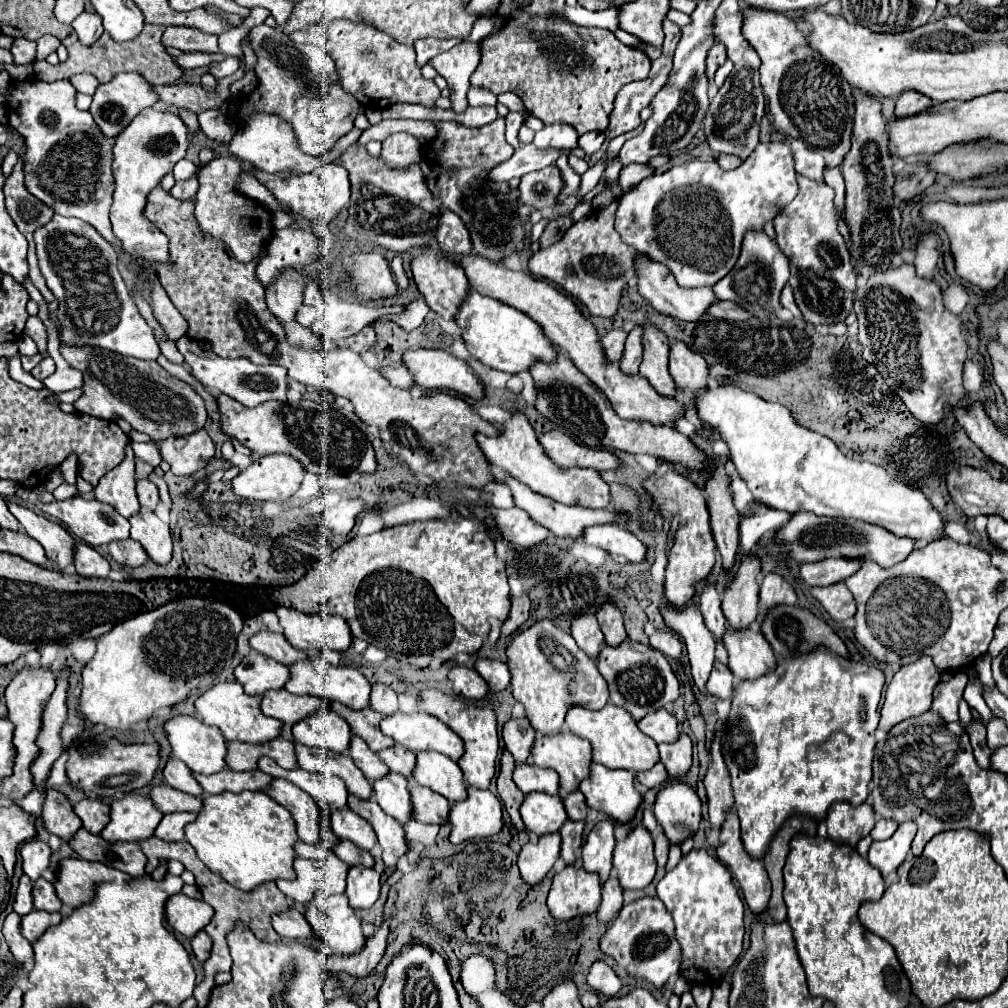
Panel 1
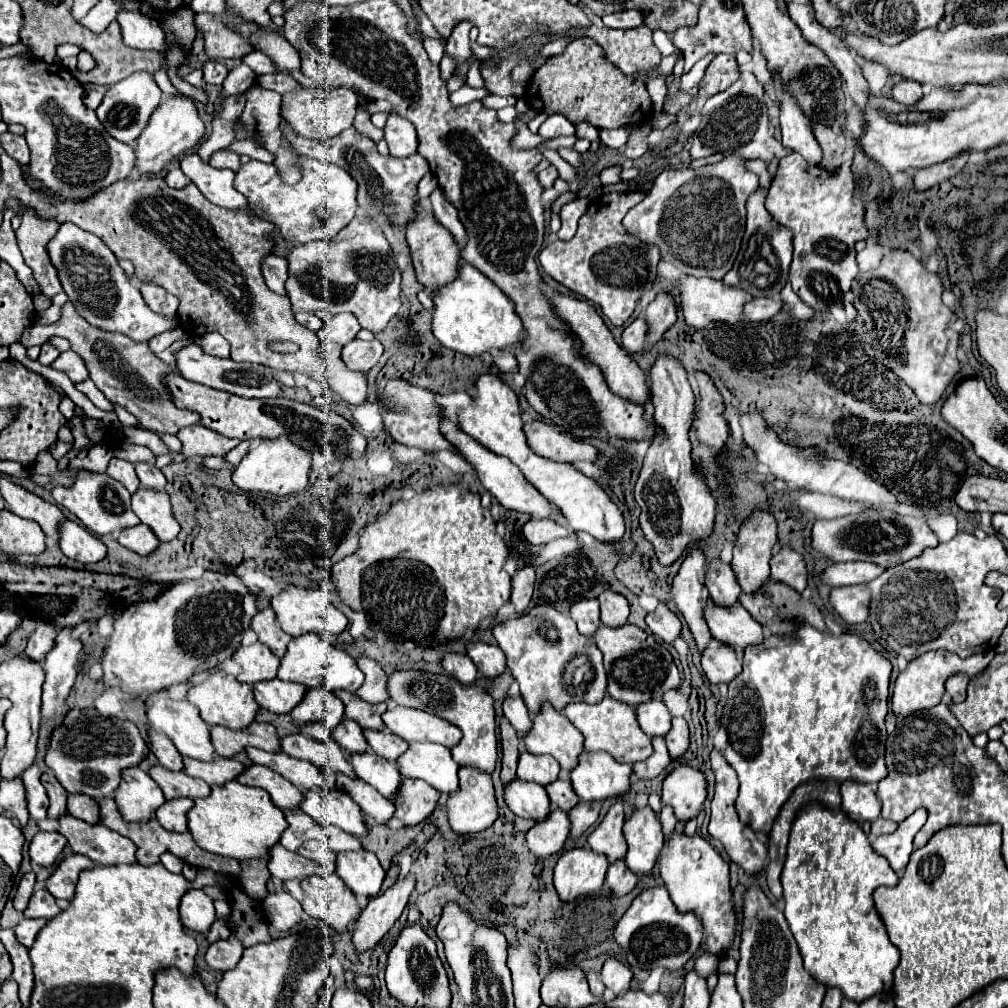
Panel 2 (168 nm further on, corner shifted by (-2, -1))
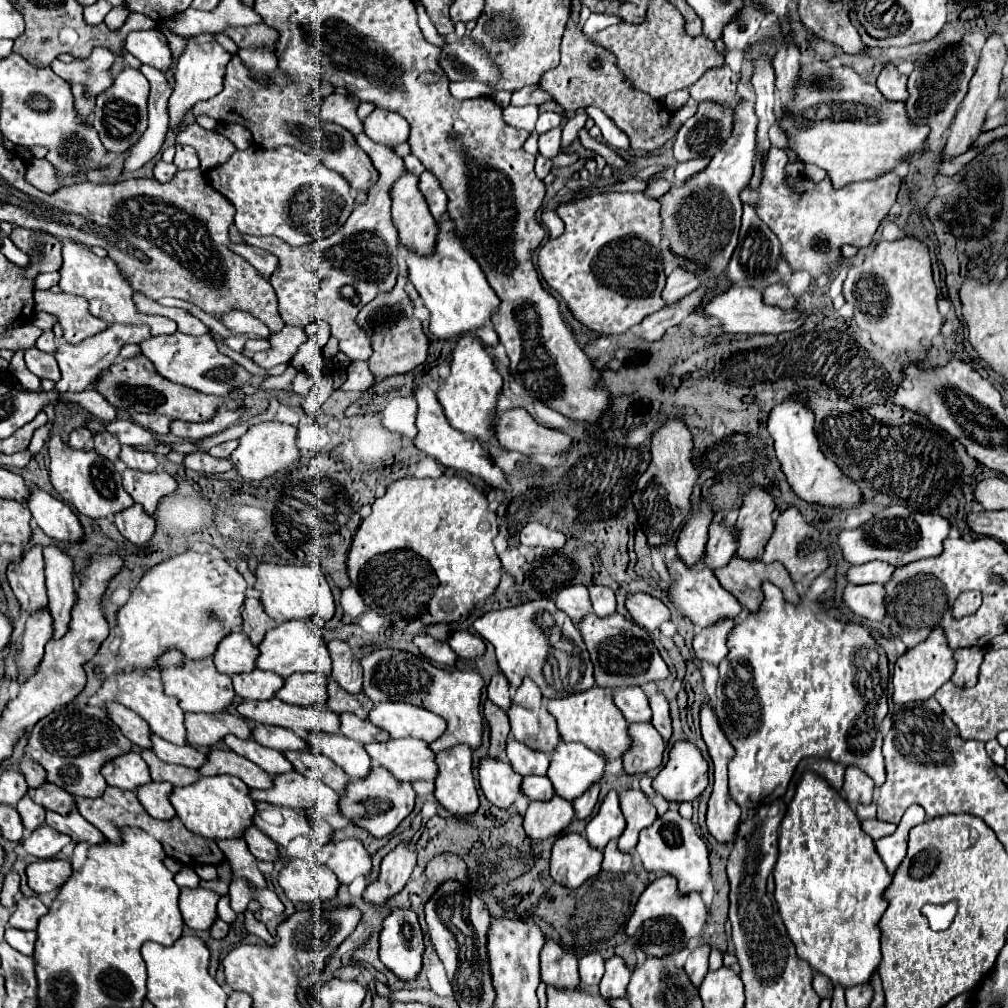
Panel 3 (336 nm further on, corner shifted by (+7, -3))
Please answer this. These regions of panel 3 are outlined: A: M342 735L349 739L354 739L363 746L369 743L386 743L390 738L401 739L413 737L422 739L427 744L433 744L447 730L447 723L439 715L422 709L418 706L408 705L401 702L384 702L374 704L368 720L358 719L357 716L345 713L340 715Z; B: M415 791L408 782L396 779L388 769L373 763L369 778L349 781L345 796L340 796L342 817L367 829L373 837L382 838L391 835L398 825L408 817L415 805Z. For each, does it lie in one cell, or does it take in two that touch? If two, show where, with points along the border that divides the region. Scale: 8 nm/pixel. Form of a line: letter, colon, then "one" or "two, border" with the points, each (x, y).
A: two, border (367, 720), (374, 726), (382, 728), (390, 737)
B: one

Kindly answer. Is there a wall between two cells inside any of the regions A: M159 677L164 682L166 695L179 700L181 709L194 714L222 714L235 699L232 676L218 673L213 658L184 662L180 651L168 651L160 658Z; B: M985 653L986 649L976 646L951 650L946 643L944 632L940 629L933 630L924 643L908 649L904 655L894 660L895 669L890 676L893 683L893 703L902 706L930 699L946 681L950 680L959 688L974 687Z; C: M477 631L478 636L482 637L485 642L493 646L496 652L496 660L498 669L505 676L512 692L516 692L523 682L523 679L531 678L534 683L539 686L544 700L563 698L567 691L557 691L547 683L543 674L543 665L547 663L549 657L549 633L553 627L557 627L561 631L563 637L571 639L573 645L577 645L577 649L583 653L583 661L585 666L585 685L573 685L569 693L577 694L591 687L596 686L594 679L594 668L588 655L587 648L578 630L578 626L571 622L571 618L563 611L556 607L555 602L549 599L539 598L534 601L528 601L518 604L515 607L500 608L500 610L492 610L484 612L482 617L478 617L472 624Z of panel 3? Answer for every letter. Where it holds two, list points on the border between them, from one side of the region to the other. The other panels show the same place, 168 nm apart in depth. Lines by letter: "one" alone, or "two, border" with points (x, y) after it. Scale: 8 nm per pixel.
A: one
B: two, border (954, 650), (952, 653), (954, 668), (950, 679)
C: one

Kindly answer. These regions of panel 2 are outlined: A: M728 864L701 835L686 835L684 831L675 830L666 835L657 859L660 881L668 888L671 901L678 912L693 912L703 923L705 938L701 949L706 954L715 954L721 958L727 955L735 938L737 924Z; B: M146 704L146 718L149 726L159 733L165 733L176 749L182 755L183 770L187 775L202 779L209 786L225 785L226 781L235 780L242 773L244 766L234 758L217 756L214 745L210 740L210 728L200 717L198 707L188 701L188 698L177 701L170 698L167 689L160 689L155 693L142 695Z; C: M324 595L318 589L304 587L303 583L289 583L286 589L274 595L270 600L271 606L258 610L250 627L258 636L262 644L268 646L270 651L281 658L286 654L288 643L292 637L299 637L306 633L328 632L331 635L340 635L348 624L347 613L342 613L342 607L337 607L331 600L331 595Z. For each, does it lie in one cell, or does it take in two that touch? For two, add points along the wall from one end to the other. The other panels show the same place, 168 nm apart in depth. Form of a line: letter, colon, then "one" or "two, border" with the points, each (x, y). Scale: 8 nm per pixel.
A: one
B: two, border (182, 756), (185, 755), (200, 760), (211, 760), (216, 757)
C: two, border (271, 606), (279, 626), (292, 636)

